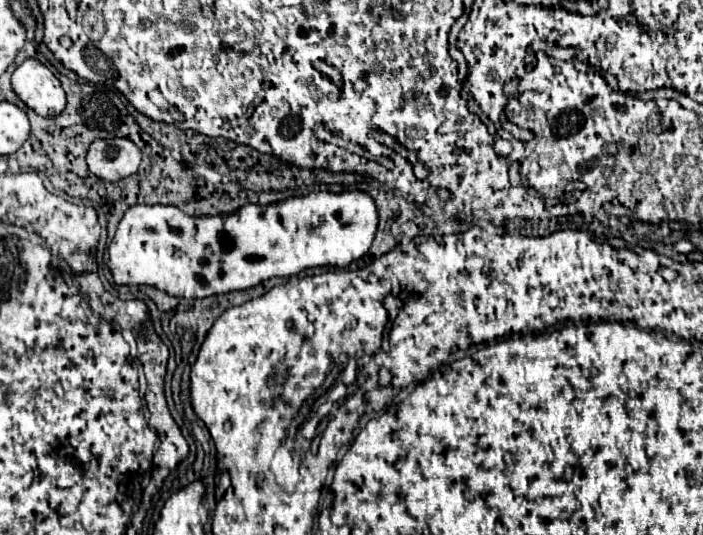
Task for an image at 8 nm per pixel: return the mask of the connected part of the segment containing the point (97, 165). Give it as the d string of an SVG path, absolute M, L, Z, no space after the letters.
M99 139L87 151L87 167L105 183L137 173L141 151L131 139Z

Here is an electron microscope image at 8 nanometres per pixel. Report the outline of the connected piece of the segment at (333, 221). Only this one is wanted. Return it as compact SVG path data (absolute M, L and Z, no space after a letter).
M351 191L351 193L339 193L339 195L311 193L305 197L293 197L293 199L287 199L287 201L275 203L275 205L265 205L265 207L245 205L231 215L215 215L215 217L203 217L203 219L191 219L189 215L183 215L183 211L179 211L177 207L135 205L123 215L123 219L117 227L117 233L109 245L109 269L111 269L117 285L151 285L151 287L157 287L159 291L173 295L173 297L197 299L197 297L211 297L211 295L221 295L221 293L229 293L229 291L251 289L251 287L255 287L255 285L259 285L271 277L291 277L291 275L297 275L299 271L309 269L309 267L347 267L349 263L361 259L369 251L371 241L375 237L375 231L377 231L377 209L375 209L373 199L363 191Z

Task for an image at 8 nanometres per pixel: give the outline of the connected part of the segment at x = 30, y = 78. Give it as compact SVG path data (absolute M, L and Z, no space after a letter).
M27 59L13 71L13 91L41 117L57 117L65 107L65 93L57 77L37 59Z

